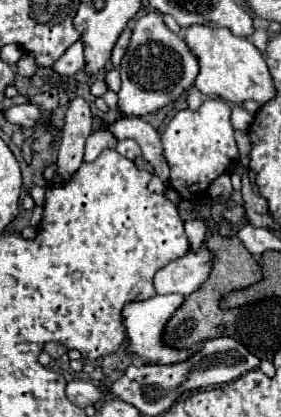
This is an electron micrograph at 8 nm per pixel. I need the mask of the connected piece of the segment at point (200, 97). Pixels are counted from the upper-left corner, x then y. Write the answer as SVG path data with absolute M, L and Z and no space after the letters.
M191 87L189 91L187 91L187 101L189 101L189 109L197 109L197 107L201 107L209 97L207 95L203 95L203 93L199 93L195 87Z

